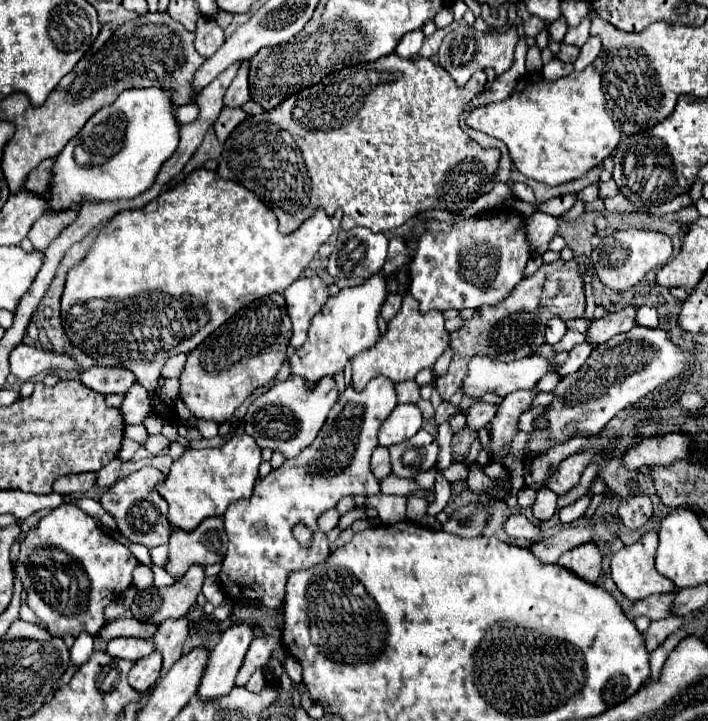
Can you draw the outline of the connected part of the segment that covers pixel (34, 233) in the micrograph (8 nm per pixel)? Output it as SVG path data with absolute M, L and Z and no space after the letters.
M76 209L72 211L60 211L60 215L46 213L44 219L38 219L34 227L28 233L28 239L32 241L36 251L44 251L52 239L60 235L60 231L70 225L76 219Z

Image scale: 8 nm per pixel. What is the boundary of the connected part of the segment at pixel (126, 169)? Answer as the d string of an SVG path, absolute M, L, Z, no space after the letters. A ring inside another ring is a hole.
M128 89L112 105L96 111L80 133L56 157L50 185L50 209L60 211L84 201L130 199L146 191L162 163L176 151L180 125L174 115L172 91Z

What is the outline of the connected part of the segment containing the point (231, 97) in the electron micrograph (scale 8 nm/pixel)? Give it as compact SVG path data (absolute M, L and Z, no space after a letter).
M244 61L234 77L234 81L230 83L226 95L224 95L224 103L228 107L240 107L250 99L250 89L248 89L248 67L250 61Z

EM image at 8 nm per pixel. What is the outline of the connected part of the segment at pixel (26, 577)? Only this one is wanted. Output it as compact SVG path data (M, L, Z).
M64 503L42 517L40 523L26 533L14 571L28 595L28 607L46 625L48 633L56 637L78 637L82 631L90 635L98 633L98 629L106 623L104 607L112 603L116 595L120 597L128 587L134 585L132 573L138 565L138 559L128 551L128 547L106 535L98 527L98 523L90 515L86 515L76 503Z

